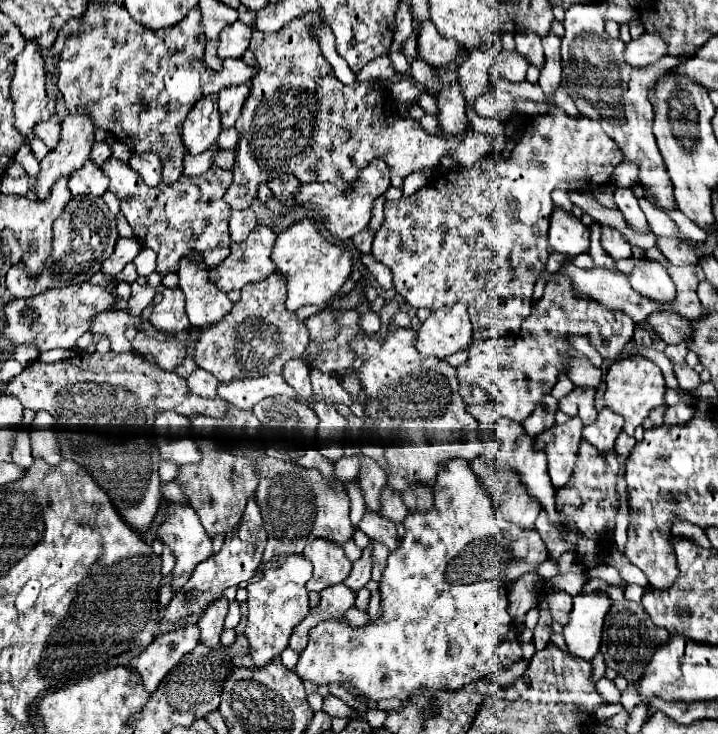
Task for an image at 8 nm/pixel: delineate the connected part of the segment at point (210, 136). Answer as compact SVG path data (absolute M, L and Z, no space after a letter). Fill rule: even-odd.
M217 94L199 100L183 122L181 138L189 154L201 154L217 142L221 132L221 116L217 110Z

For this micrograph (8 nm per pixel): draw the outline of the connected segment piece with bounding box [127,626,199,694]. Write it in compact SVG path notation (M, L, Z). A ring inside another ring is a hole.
M197 626L181 628L181 632L173 630L167 634L159 634L147 648L139 652L139 656L135 656L127 664L127 668L133 668L135 672L139 672L143 680L143 688L149 694L153 694L161 684L161 680L167 676L167 672L185 654L189 654L197 646L197 642L199 642Z

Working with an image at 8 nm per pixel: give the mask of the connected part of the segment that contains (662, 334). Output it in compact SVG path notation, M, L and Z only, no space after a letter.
M653 312L647 318L647 324L651 332L661 338L667 344L689 344L689 334L691 334L691 322L677 316L675 312Z

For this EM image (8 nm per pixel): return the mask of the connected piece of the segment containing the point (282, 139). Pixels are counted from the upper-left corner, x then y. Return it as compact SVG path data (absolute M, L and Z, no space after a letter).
M301 16L291 20L281 30L265 34L253 30L249 50L255 54L261 72L251 80L249 96L243 104L241 116L235 124L239 132L239 142L235 148L235 168L233 182L225 192L225 202L233 210L249 208L257 196L257 186L269 182L271 178L281 178L293 174L299 182L331 182L341 192L349 192L357 180L359 170L371 164L375 158L385 158L391 168L391 184L403 188L403 180L415 170L429 170L439 166L441 158L451 156L457 166L471 168L481 156L491 150L491 136L469 130L459 136L433 136L427 134L417 120L399 118L393 114L391 94L387 90L373 90L369 82L355 84L347 90L341 88L341 82L333 74L331 64L319 52L317 40L311 36L311 26L323 24L319 16Z

